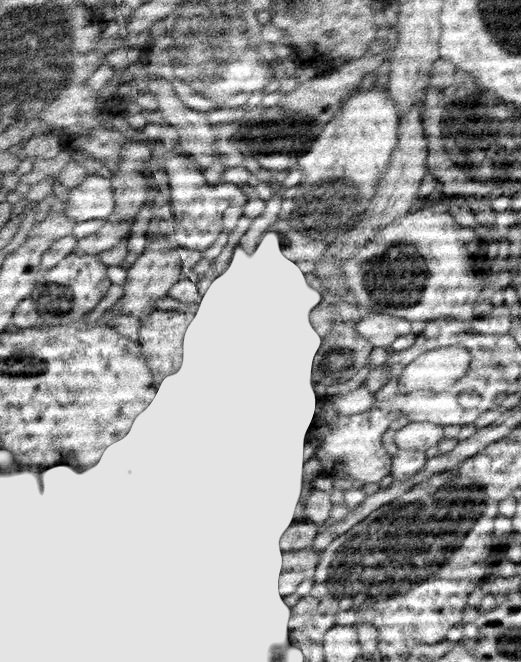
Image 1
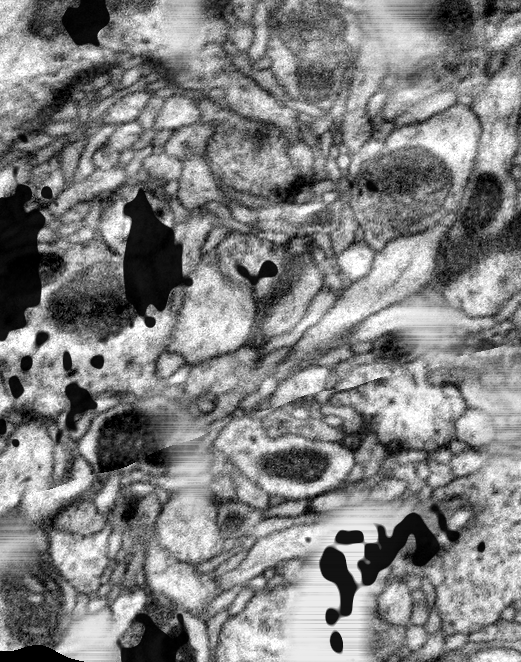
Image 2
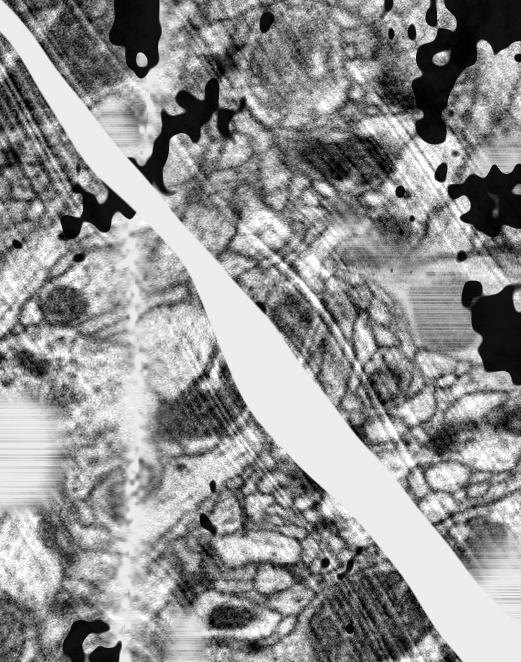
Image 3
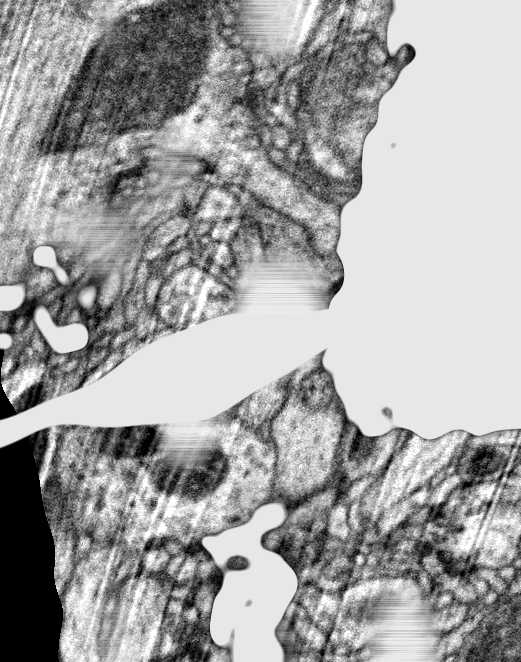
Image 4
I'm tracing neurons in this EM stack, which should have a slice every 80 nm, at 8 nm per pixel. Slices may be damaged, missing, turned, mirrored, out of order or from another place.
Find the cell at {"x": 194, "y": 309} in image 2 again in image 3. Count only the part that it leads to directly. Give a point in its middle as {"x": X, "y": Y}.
{"x": 183, "y": 339}

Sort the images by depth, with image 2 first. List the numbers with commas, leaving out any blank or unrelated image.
2, 4, 1, 3

